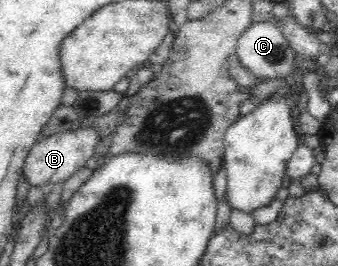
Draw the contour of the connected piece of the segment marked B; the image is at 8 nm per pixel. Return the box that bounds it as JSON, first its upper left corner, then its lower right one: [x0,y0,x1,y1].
[23,123,100,187]

